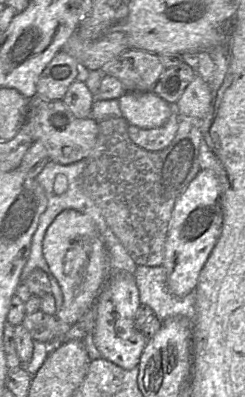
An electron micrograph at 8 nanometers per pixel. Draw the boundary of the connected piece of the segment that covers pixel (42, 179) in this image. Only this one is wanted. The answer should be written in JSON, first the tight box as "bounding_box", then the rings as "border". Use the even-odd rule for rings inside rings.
{"bounding_box":[19,100,202,312],"border":[[[118,100],[95,101],[89,118],[94,119],[98,123],[98,136],[92,153],[86,159],[70,165],[62,165],[49,161],[36,177],[36,180],[45,192],[48,203],[46,210],[40,216],[37,229],[32,237],[30,254],[21,272],[19,284],[33,270],[43,270],[49,280],[51,295],[55,300],[57,312],[63,305],[63,295],[57,280],[52,275],[44,258],[43,240],[47,229],[60,213],[65,210],[89,212],[94,216],[97,223],[100,217],[102,219],[104,217],[109,229],[137,266],[162,266],[168,225],[174,205],[178,197],[185,191],[200,171],[199,145],[202,120],[198,118],[178,115],[178,130],[175,138],[167,148],[156,152],[146,151],[132,142],[128,134],[129,124],[122,117]],[[60,175],[67,179],[67,190],[61,195],[57,195],[54,192],[54,183]]]}

